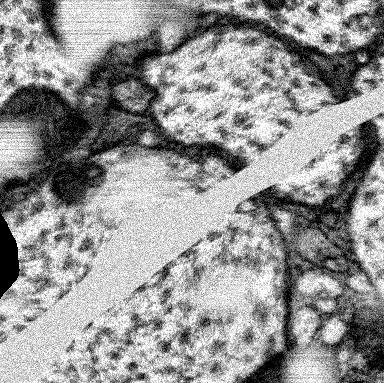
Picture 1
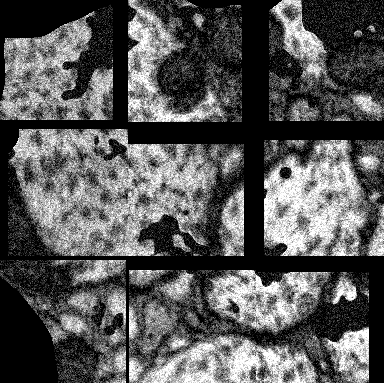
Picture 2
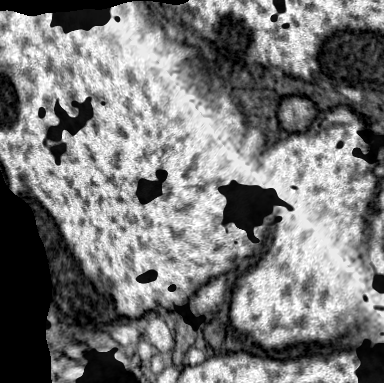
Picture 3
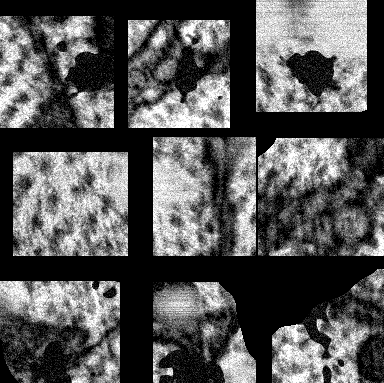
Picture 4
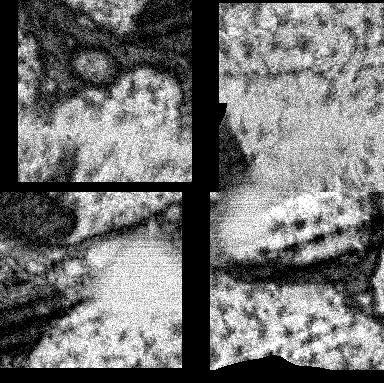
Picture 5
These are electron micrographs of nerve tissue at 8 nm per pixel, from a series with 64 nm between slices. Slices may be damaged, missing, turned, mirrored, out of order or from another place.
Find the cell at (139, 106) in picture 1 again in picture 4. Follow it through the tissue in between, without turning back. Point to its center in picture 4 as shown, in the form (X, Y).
(351, 224)

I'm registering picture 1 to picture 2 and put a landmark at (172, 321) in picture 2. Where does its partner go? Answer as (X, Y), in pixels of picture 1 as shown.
(313, 232)

